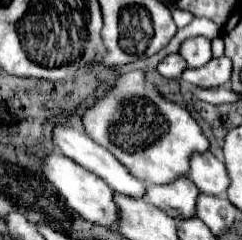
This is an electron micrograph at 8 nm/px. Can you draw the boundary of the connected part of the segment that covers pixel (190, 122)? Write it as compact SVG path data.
M131 71L117 79L103 97L85 109L81 121L93 141L113 153L133 177L147 183L171 183L175 177L187 175L191 153L209 149L209 141L197 121L183 107L161 95L155 85L149 85L143 71Z

